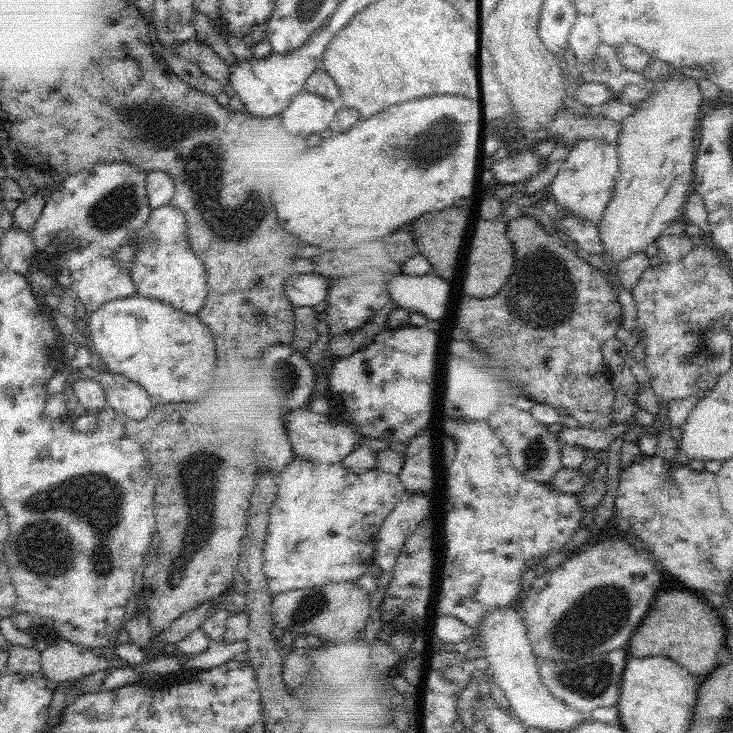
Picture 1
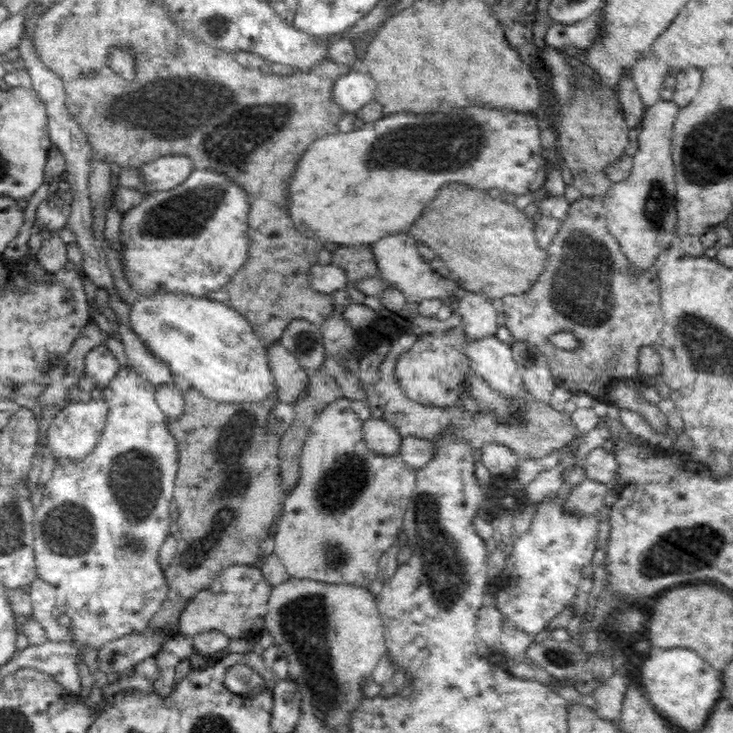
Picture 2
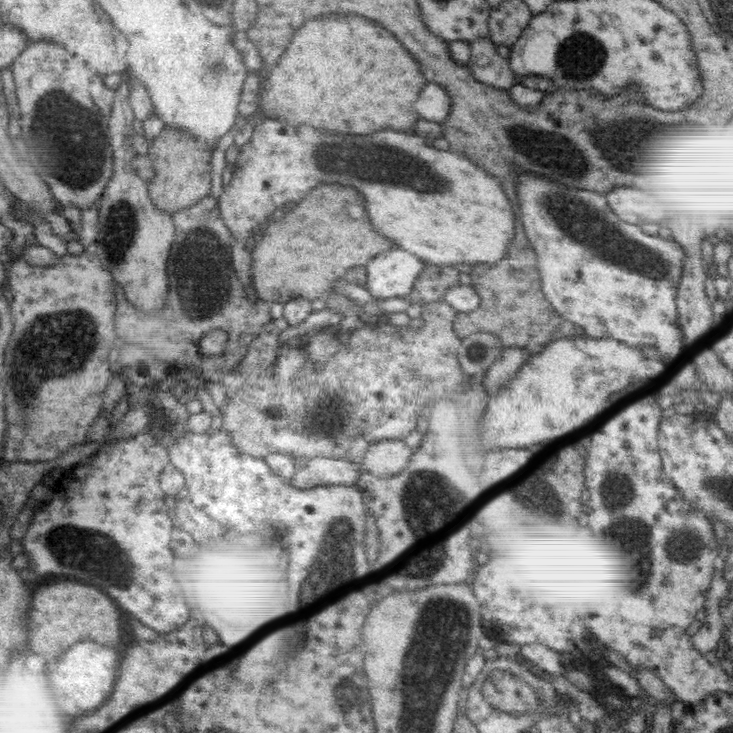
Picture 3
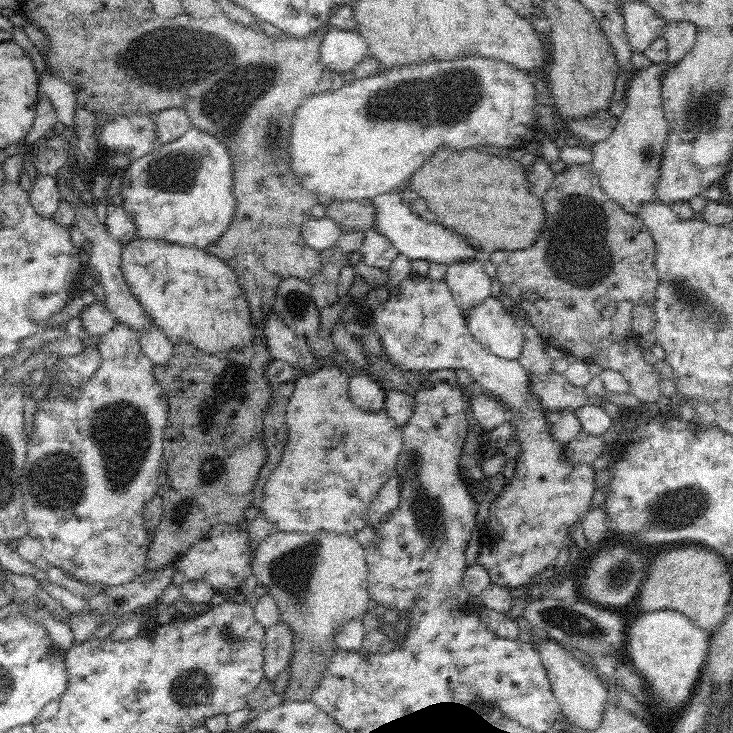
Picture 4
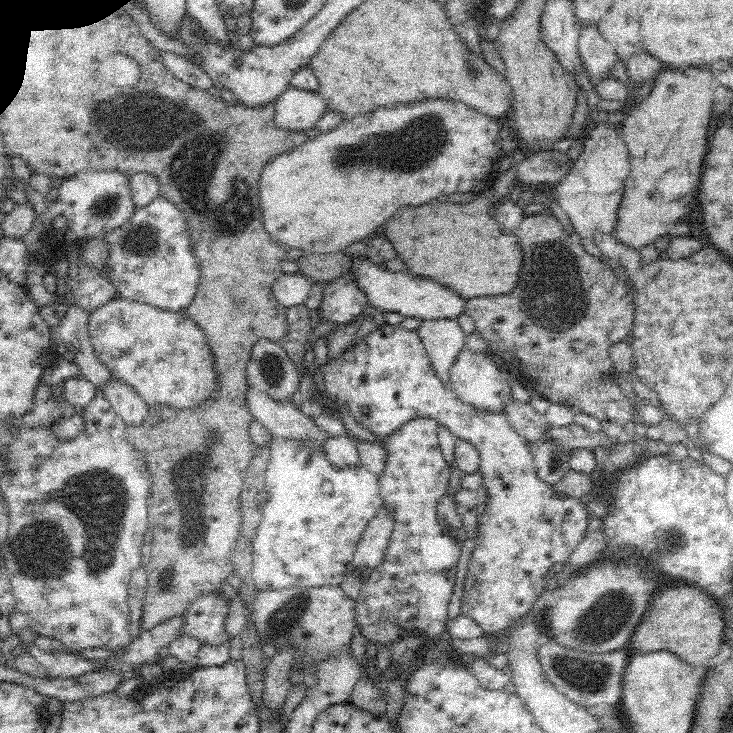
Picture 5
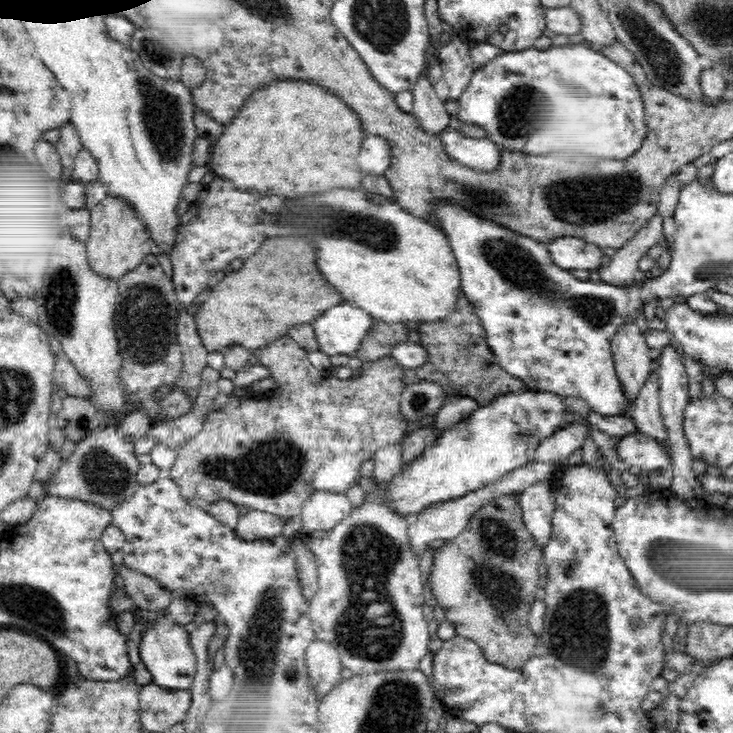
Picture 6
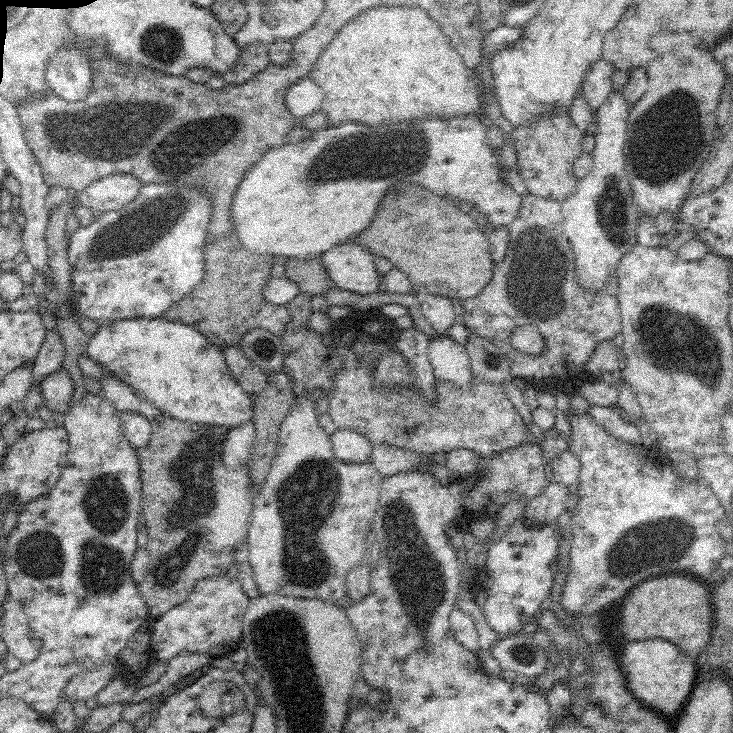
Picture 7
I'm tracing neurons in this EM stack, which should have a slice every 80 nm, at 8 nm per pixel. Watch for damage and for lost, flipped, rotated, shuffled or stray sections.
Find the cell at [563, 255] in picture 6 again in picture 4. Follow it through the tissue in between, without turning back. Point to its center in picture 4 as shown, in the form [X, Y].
[170, 125]

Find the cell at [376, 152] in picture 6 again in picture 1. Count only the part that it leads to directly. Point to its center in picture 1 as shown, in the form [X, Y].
[307, 115]

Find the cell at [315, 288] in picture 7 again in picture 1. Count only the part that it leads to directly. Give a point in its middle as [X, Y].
[328, 265]

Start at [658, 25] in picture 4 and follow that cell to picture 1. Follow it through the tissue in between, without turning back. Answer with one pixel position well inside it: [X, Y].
[583, 39]

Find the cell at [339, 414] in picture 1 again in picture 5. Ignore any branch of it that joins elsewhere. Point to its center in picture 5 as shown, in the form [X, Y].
[389, 380]

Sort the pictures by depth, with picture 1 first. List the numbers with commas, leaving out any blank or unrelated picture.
1, 5, 4, 2, 7, 3, 6

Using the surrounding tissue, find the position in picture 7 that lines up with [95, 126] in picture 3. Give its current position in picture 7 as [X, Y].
[640, 122]

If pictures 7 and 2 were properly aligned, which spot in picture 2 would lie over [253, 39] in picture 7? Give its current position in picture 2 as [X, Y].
[307, 26]

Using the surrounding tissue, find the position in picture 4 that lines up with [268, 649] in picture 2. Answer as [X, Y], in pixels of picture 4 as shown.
[255, 603]

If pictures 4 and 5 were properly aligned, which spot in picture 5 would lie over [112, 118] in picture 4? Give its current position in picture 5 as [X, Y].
[74, 187]

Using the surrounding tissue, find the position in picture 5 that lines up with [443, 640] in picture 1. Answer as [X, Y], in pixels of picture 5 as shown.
[460, 641]

